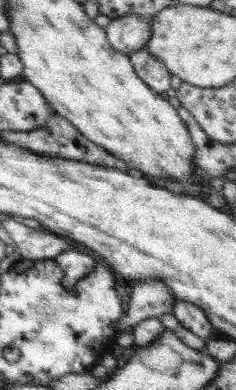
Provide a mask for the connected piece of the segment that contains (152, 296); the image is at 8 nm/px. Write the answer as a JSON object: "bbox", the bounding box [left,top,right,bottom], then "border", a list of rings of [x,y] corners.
{"bbox":[118,279,176,335],"border":[[[143,279],[135,282],[129,308],[118,322],[119,335],[132,332],[137,324],[149,318],[160,319],[165,313],[173,314],[176,298],[171,289],[159,279]]]}

